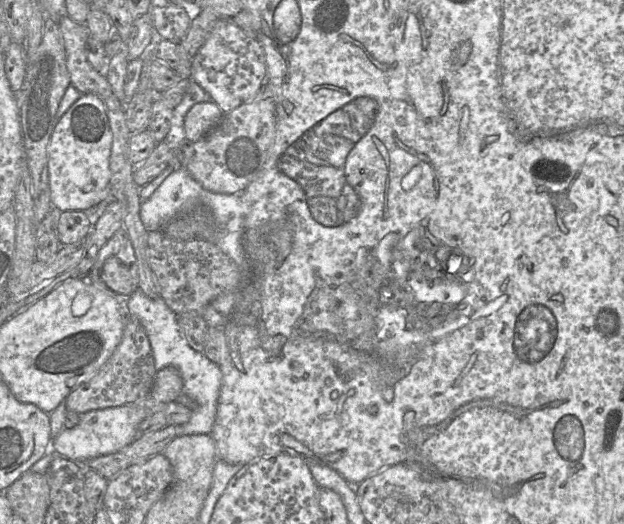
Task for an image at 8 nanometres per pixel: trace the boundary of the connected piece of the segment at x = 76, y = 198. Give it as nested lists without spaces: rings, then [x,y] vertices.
[[[93,93],[82,94],[58,120],[48,144],[50,201],[54,209],[88,211],[108,195],[112,133],[106,107]]]

